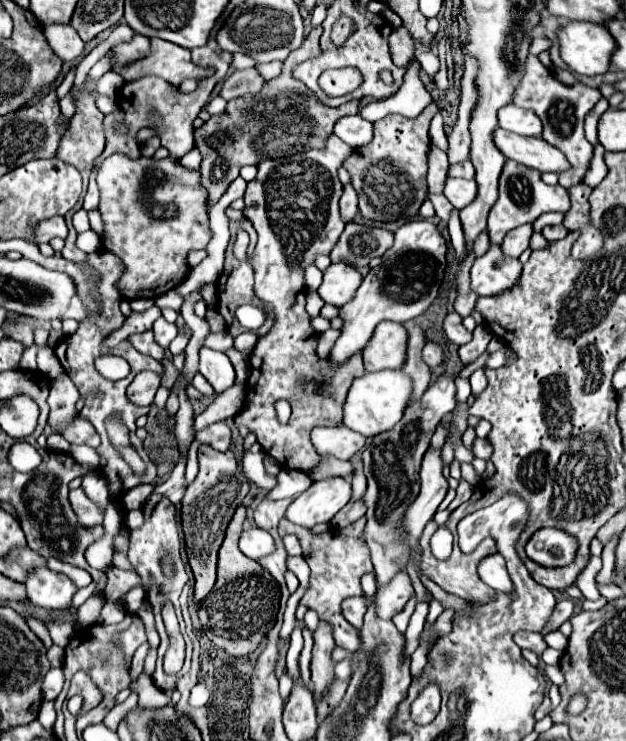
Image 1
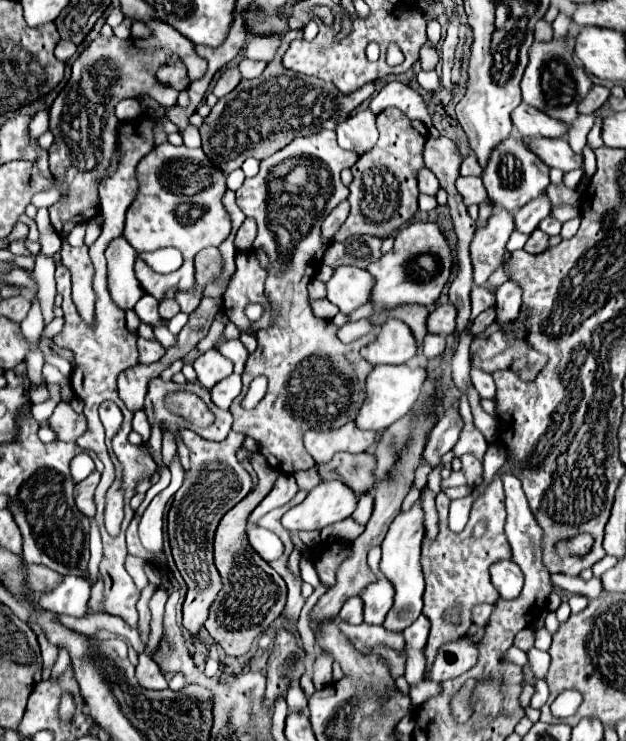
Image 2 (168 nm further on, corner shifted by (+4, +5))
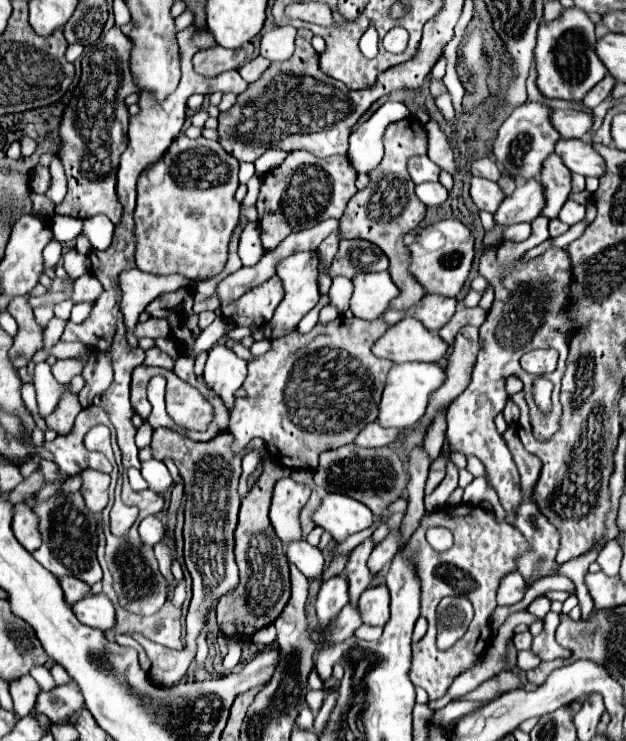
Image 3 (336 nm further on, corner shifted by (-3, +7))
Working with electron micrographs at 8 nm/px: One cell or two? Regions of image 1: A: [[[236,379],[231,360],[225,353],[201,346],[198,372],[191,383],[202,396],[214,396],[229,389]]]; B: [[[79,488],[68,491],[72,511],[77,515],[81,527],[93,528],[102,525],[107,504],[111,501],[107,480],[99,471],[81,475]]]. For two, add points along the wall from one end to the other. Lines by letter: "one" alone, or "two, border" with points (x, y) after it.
A: two, border (197, 372), (212, 386), (215, 393)
B: two, border (81, 486), (82, 490), (103, 510)

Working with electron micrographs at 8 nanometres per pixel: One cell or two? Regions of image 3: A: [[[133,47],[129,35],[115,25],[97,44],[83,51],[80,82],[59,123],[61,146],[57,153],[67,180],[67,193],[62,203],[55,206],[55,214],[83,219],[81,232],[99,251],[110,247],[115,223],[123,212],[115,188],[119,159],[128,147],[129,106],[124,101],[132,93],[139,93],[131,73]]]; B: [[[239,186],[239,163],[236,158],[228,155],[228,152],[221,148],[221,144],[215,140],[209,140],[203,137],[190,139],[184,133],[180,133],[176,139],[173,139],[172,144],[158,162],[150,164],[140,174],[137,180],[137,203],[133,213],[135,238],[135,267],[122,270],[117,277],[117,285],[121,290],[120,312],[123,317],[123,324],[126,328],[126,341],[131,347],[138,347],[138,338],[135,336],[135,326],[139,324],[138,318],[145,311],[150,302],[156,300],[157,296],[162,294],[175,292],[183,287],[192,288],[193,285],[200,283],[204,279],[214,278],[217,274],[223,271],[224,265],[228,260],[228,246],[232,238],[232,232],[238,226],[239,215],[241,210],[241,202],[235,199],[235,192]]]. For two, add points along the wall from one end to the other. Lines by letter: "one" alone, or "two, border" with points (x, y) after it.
A: two, border (83, 219), (97, 214), (104, 214), (114, 223)
B: two, border (135, 267), (156, 275), (181, 274), (201, 280)

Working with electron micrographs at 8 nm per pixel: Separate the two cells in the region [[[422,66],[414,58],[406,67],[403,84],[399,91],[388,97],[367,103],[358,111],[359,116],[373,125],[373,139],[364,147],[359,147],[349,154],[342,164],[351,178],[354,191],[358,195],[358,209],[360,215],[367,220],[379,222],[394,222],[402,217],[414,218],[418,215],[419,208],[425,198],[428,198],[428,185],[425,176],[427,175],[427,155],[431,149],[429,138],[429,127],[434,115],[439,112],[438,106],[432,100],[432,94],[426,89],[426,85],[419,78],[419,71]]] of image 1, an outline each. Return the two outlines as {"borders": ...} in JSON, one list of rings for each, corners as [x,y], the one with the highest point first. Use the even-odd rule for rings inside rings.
{"borders":[[[[414,58],[406,67],[403,84],[399,91],[388,97],[367,103],[358,111],[359,116],[372,124],[389,114],[403,115],[408,118],[415,118],[433,102],[432,94],[426,89],[426,85],[419,78],[419,71],[422,66]]],[[[433,101],[418,117],[408,118],[403,115],[389,114],[379,121],[374,121],[371,142],[352,151],[349,158],[343,162],[342,167],[348,171],[354,191],[358,195],[360,215],[367,220],[386,223],[398,221],[402,217],[414,218],[415,215],[418,215],[421,204],[425,198],[428,198],[428,185],[425,176],[428,171],[427,155],[431,149],[429,124],[437,112],[439,112],[438,106]]]]}

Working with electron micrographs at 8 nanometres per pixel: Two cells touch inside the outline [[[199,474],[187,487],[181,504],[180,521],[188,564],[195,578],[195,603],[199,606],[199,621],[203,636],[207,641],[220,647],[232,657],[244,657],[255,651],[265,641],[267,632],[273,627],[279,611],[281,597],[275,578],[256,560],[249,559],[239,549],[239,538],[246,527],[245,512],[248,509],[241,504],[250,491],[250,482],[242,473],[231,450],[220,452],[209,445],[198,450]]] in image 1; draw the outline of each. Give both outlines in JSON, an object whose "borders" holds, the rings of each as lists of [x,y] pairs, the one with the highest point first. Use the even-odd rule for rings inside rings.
{"borders":[[[[209,445],[198,450],[199,474],[187,487],[181,504],[180,521],[188,564],[195,578],[195,603],[208,597],[216,583],[218,553],[224,541],[226,529],[237,507],[250,491],[250,482],[242,473],[231,450],[220,452]]],[[[241,504],[233,514],[218,553],[215,586],[208,593],[208,597],[205,600],[201,600],[198,604],[198,619],[201,621],[201,627],[203,628],[202,635],[207,641],[215,644],[216,647],[220,647],[222,651],[229,653],[232,657],[247,656],[253,653],[265,641],[267,632],[273,627],[275,616],[279,611],[279,600],[281,597],[280,588],[275,578],[266,571],[262,564],[256,560],[249,559],[239,549],[239,538],[243,528],[246,527],[246,523],[243,523],[245,521],[245,512],[248,513],[248,509]]]]}

